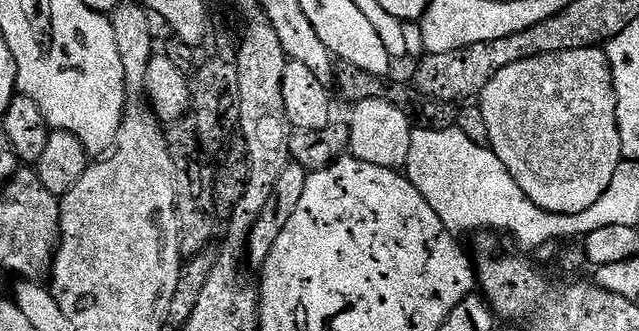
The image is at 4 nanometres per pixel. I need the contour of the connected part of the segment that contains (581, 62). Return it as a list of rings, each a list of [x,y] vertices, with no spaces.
[[[601,47],[564,50],[562,53],[544,54],[524,61],[513,62],[504,70],[500,70],[480,95],[484,123],[488,126],[490,151],[496,154],[496,158],[500,158],[500,162],[504,162],[508,174],[512,174],[512,178],[516,178],[516,186],[520,186],[520,190],[524,190],[524,194],[528,194],[528,198],[532,198],[532,202],[536,202],[536,206],[540,206],[545,212],[552,214],[580,214],[584,210],[588,210],[588,206],[600,202],[600,198],[608,190],[608,186],[612,186],[612,178],[623,162],[621,136],[617,124],[617,106],[613,70],[610,67],[607,53]]]

